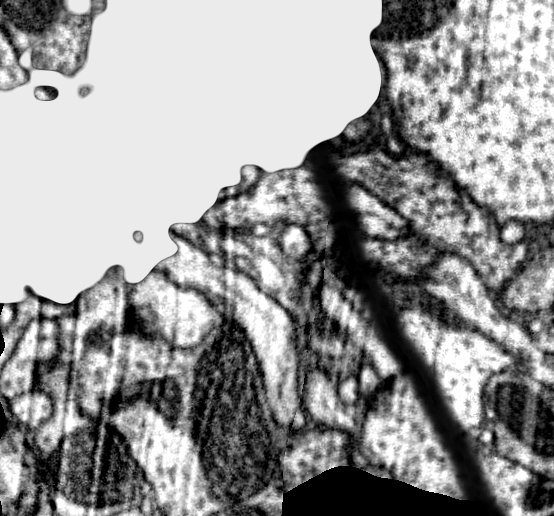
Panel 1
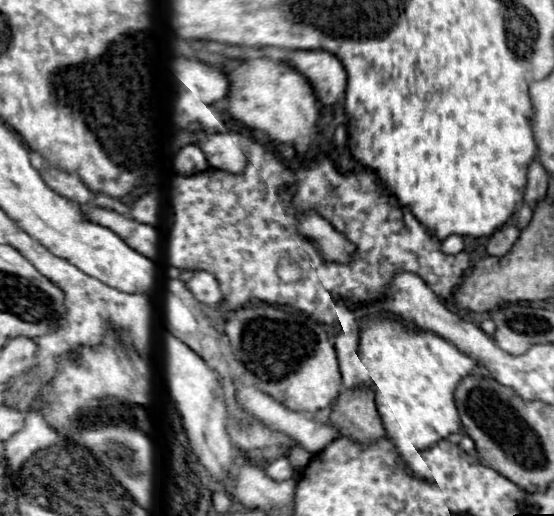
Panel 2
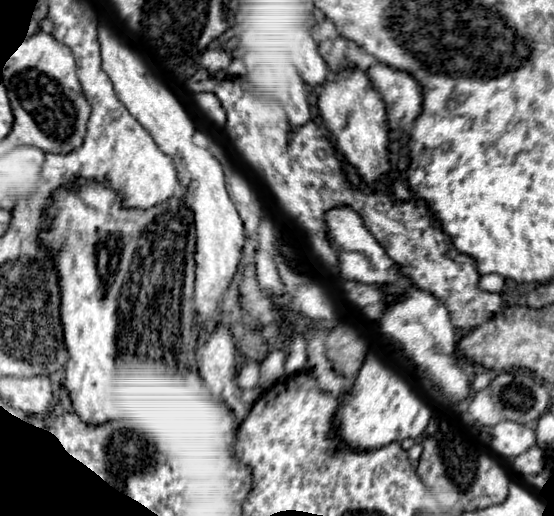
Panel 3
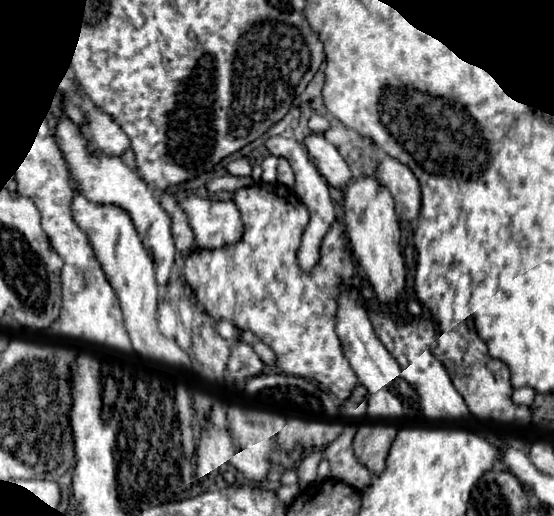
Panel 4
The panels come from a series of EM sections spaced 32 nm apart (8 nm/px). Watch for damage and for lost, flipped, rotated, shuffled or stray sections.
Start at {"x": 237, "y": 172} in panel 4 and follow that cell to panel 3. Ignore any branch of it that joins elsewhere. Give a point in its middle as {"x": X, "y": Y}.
{"x": 215, "y": 61}

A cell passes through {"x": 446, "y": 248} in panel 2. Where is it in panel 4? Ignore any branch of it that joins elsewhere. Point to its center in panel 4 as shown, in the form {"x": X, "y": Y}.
{"x": 525, "y": 396}

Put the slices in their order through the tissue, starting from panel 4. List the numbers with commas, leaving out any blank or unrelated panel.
4, 3, 1, 2

